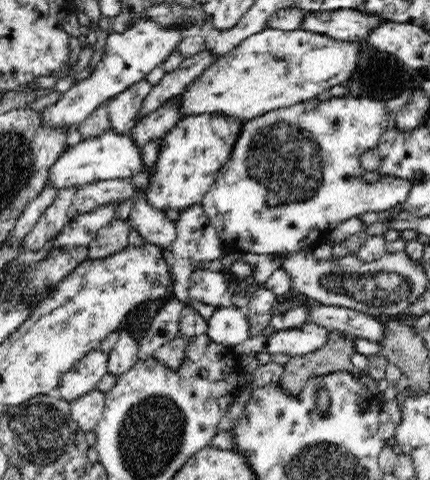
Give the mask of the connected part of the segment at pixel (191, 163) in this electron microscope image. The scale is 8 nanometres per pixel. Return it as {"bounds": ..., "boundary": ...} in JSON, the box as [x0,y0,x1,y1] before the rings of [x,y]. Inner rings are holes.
{"bounds":[143,113,243,213],"boundary":[[[218,113],[181,118],[181,121],[161,139],[156,169],[150,177],[148,188],[143,189],[147,204],[164,213],[170,211],[170,209],[181,212],[189,207],[201,204],[206,193],[214,184],[218,171],[230,158],[234,143],[238,140],[242,127],[243,123],[240,121]]]}

